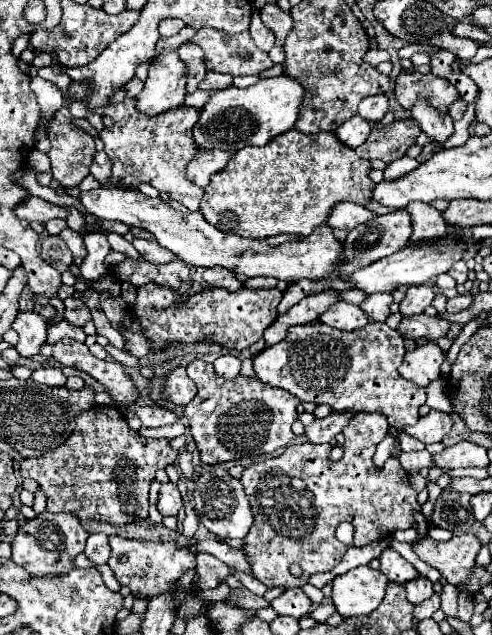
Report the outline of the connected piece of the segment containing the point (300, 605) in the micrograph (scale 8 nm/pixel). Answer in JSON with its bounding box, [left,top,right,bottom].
[270,589,312,619]

